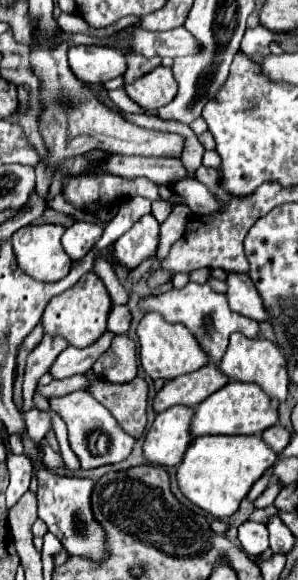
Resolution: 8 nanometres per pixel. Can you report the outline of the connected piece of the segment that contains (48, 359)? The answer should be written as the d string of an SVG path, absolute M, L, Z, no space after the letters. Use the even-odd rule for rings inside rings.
M44 334L42 342L28 354L26 358L26 368L24 368L24 384L22 384L22 412L34 410L34 402L32 402L32 390L36 390L36 382L42 374L48 372L48 368L52 366L52 362L56 360L56 356L68 346L68 342L60 336L50 336Z

